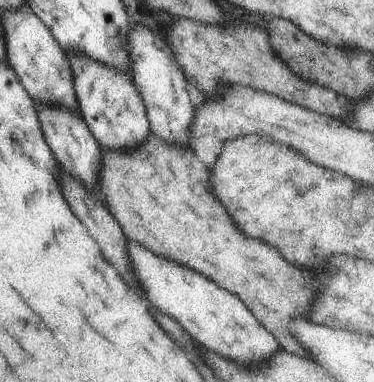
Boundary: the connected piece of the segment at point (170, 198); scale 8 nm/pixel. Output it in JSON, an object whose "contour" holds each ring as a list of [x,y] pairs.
{"contour":[[[148,133],[145,142],[138,149],[125,152],[101,149],[98,172],[97,182],[99,190],[105,196],[107,210],[121,224],[121,230],[129,240],[137,240],[141,246],[147,246],[147,250],[153,250],[153,254],[171,258],[213,280],[223,290],[237,294],[241,302],[251,308],[249,312],[259,320],[259,324],[277,342],[281,342],[284,351],[299,358],[307,356],[303,354],[303,350],[299,350],[295,338],[287,334],[285,320],[305,316],[303,306],[307,306],[307,298],[312,299],[318,291],[315,290],[317,284],[303,270],[287,264],[271,246],[253,238],[243,238],[239,234],[239,230],[225,214],[223,206],[219,206],[219,202],[215,202],[215,198],[207,190],[207,169],[197,160],[193,150],[187,148],[187,144],[179,146]]]}

